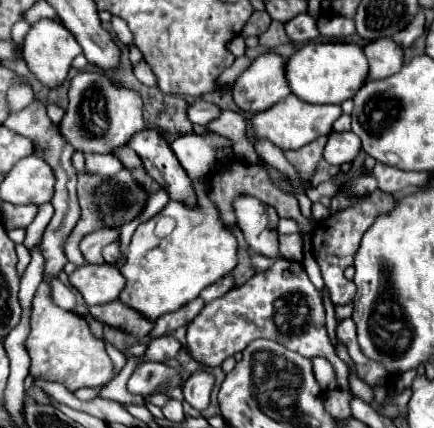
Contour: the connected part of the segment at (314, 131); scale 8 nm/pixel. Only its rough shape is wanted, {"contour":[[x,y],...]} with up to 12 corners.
{"contour":[[294,94],[254,114],[246,134],[296,150],[328,136],[342,114]]}

